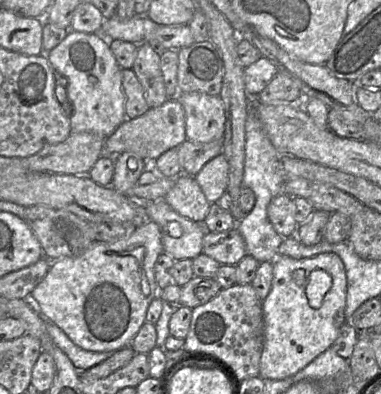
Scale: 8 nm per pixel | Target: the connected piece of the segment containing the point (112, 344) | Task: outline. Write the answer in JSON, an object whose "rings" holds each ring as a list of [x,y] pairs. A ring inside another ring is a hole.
{"rings":[[[149,220],[142,226],[131,229],[126,237],[117,242],[96,241],[80,255],[51,261],[47,274],[32,291],[30,301],[46,321],[56,324],[82,349],[94,352],[116,352],[130,345],[146,322],[149,305],[158,297],[155,263],[162,253],[160,228]]]}

